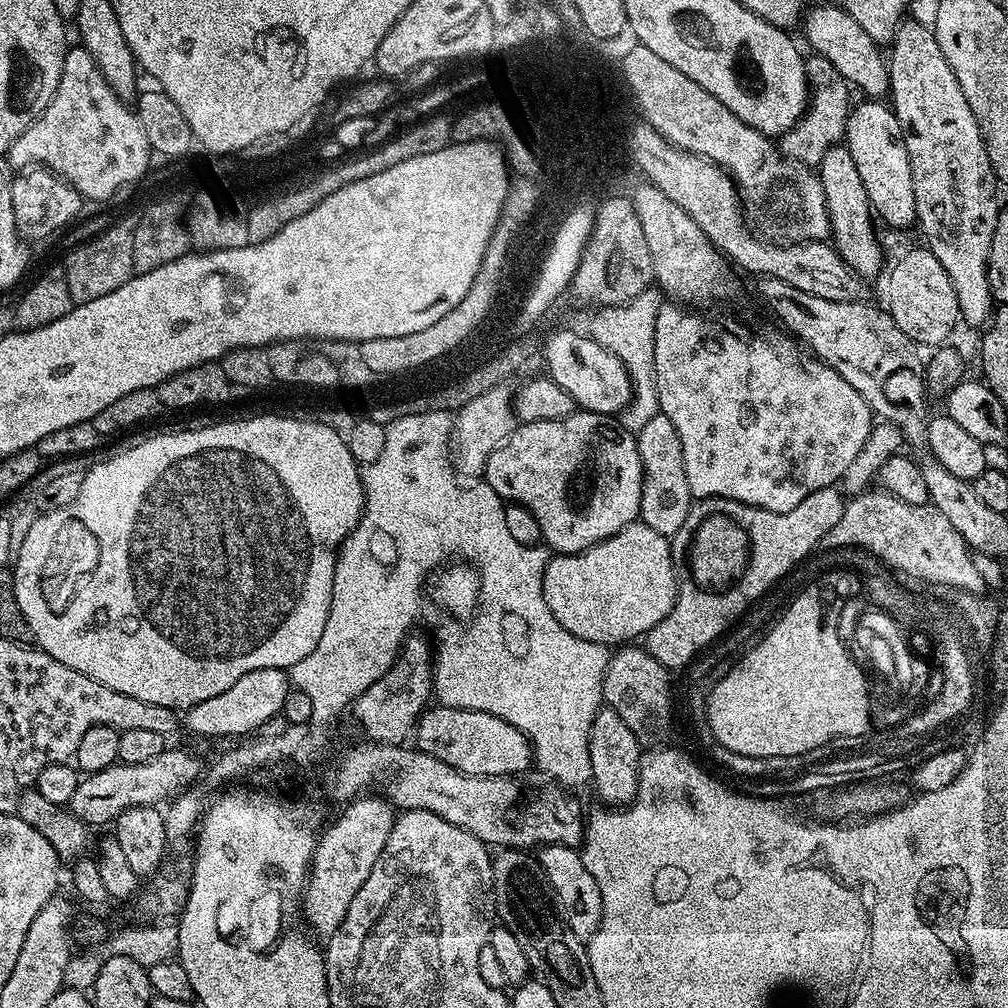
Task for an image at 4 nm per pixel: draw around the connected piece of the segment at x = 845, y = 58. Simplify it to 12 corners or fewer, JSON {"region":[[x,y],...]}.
{"region":[[843,6],[802,21],[811,51],[868,98],[889,95],[881,45]]}

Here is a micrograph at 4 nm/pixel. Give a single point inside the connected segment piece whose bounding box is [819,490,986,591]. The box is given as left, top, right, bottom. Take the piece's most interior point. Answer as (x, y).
(919, 541)

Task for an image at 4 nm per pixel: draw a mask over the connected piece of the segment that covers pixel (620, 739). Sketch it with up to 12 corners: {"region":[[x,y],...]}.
{"region":[[613,708],[590,717],[590,784],[627,806],[640,789],[637,736]]}

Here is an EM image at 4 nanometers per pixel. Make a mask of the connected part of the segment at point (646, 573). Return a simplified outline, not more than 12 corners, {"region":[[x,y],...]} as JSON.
{"region":[[633,522],[544,565],[550,614],[624,646],[676,601],[669,537]]}

